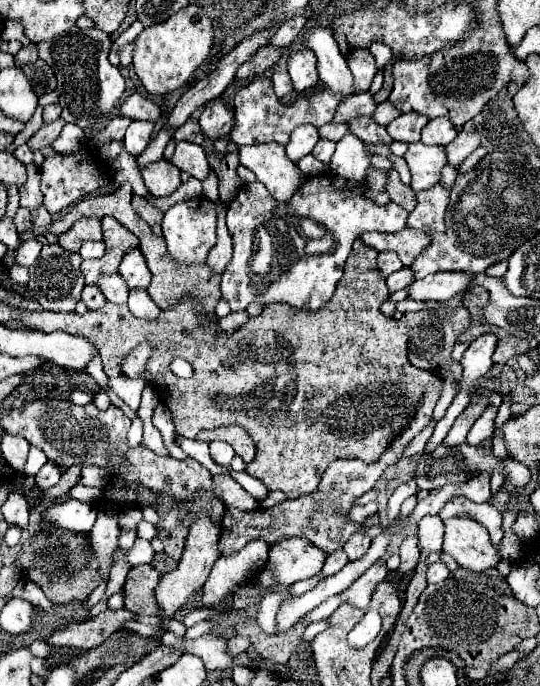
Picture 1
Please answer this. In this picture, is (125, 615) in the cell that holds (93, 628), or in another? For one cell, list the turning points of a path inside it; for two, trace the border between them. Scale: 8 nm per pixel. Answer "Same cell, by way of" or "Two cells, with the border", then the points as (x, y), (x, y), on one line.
Same cell, by way of (109, 623)

